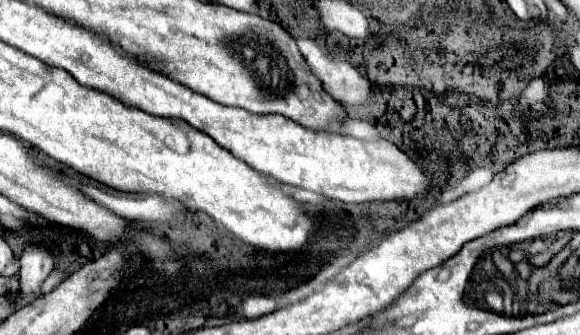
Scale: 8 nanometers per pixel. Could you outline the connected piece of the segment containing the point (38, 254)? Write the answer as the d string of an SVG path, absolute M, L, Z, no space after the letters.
M31 246L23 252L19 258L21 272L19 272L19 284L21 284L21 296L23 298L39 298L43 296L43 282L53 270L53 254L49 254L43 248Z

